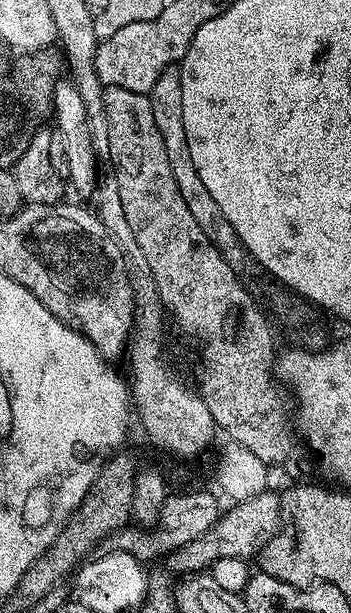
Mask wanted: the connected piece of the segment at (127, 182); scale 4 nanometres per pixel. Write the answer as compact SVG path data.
M108 86L103 92L103 112L107 117L110 137L108 154L109 157L114 157L114 166L118 169L114 170L112 175L118 181L124 212L132 232L135 233L136 243L151 265L165 313L171 319L174 317L174 322L183 335L194 332L198 336L202 326L212 326L212 330L216 330L218 320L220 324L244 326L240 324L240 320L244 318L224 316L228 314L231 303L244 303L244 307L250 307L249 302L255 295L246 291L246 286L242 283L245 281L226 263L224 256L220 256L220 252L210 243L200 224L196 224L192 212L188 212L188 204L184 204L184 196L180 196L180 188L176 188L176 176L172 176L172 168L168 168L168 154L164 152L164 140L160 140L160 132L156 132L149 97L128 91L127 88Z

